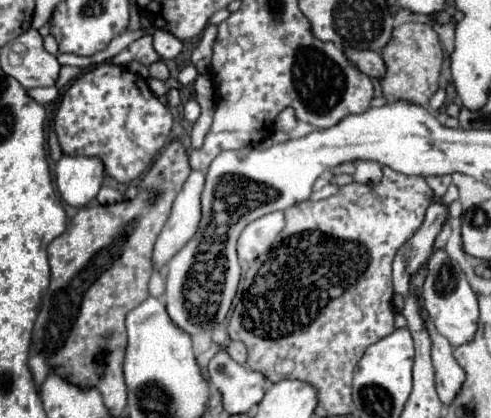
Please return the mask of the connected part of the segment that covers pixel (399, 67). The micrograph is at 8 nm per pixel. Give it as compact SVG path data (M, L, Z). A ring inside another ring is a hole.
M403 23L395 27L391 41L381 51L381 57L387 67L387 73L381 79L383 97L389 103L403 99L429 107L431 95L439 89L439 75L443 67L443 51L433 27L423 23Z

